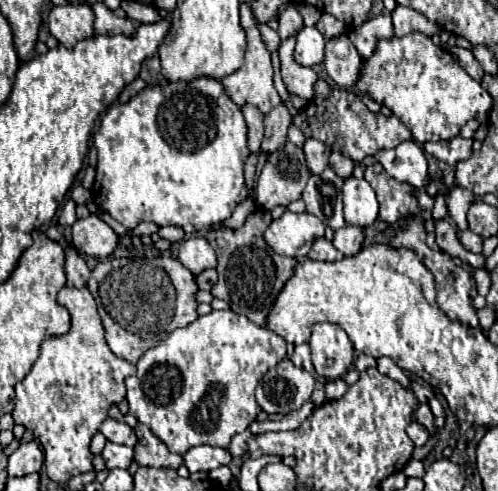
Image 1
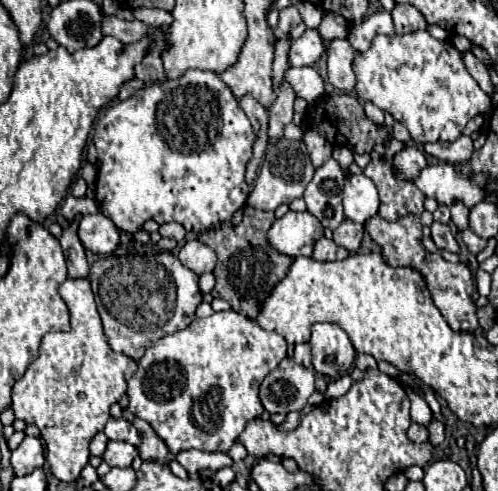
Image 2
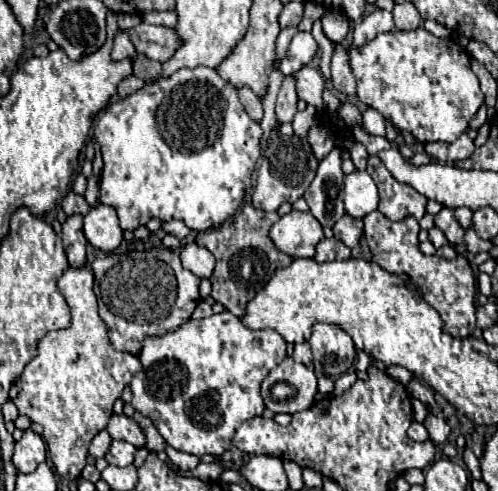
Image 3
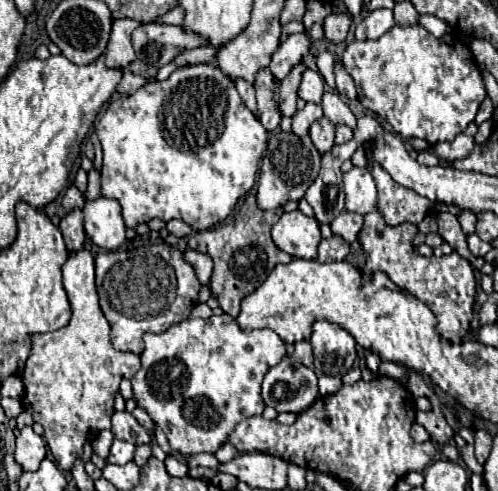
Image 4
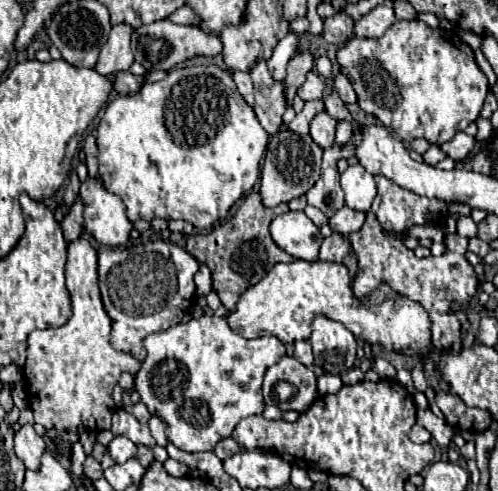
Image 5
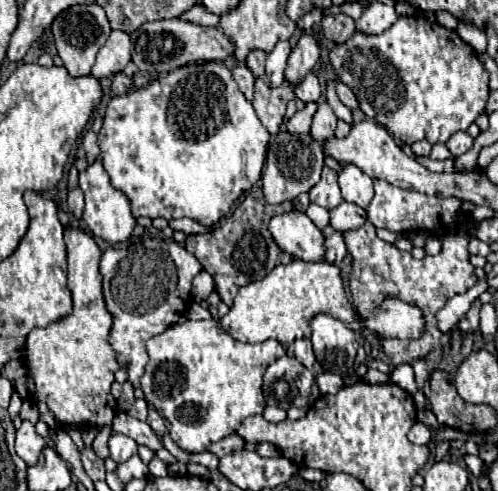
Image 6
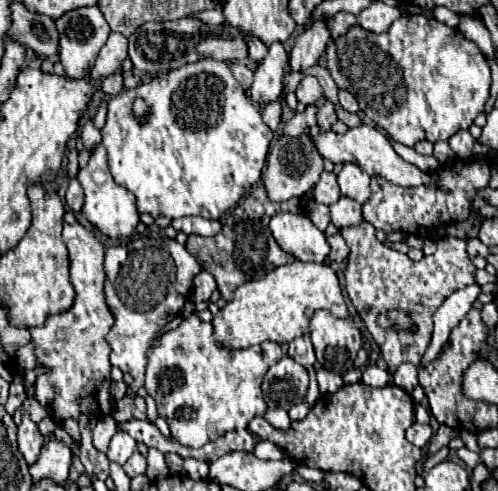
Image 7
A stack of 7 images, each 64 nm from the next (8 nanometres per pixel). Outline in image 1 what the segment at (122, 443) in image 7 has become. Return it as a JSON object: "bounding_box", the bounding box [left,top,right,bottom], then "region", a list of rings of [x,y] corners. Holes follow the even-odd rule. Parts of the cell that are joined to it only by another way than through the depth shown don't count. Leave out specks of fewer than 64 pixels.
{"bounding_box":[102,442,134,468],"region":[[[106,442],[104,450],[102,450],[102,458],[106,462],[106,466],[112,468],[128,468],[134,460],[134,450],[122,444],[114,444],[114,442]]]}

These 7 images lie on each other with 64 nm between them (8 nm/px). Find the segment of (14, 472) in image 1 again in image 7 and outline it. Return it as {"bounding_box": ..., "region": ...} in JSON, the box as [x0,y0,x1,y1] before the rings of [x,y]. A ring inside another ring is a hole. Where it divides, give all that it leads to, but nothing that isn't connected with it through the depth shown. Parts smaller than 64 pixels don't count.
{"bounding_box":[18,414,44,464],"region":[[[28,414],[22,416],[22,424],[18,426],[18,450],[28,464],[38,460],[38,454],[44,446],[44,436],[40,434],[38,426],[30,420]]]}

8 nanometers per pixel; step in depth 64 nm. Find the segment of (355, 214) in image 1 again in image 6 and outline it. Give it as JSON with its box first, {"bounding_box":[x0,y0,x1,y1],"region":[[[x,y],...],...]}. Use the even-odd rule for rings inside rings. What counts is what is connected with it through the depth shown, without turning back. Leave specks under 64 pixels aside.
{"bounding_box":[340,164,374,208],"region":[[[348,164],[344,166],[344,170],[340,172],[340,188],[342,188],[342,196],[346,202],[358,204],[362,208],[368,208],[368,204],[374,198],[374,188],[372,188],[372,178],[368,174],[364,174],[358,166]]]}

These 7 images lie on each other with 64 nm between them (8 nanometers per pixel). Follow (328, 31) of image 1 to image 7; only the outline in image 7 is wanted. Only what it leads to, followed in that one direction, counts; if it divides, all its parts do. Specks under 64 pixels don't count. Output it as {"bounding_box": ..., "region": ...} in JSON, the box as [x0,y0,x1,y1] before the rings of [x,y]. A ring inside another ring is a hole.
{"bounding_box":[328,12,356,38],"region":[[[338,12],[332,18],[328,18],[328,30],[332,34],[332,38],[344,36],[348,32],[348,28],[352,28],[356,24],[356,16],[350,12]]]}

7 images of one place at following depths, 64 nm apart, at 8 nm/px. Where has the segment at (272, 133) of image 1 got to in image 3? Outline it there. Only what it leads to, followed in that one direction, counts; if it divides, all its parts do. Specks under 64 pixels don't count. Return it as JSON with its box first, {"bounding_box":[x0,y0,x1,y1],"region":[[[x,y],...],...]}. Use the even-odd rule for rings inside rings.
{"bounding_box":[276,76,296,126],"region":[[[286,76],[282,82],[282,88],[278,92],[278,100],[276,100],[276,122],[278,126],[284,122],[292,122],[294,114],[296,114],[296,82],[292,80],[292,76]]]}

